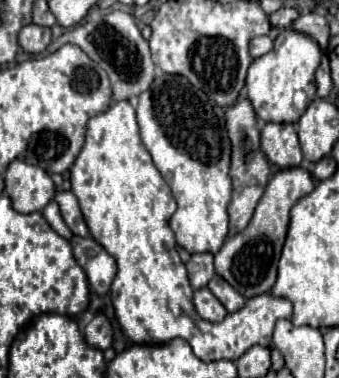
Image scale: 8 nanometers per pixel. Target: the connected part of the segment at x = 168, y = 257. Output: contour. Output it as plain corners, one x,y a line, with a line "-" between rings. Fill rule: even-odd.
127,100
113,102
107,112
89,118
85,146
81,148
75,164
71,166
71,192
79,200
91,236
117,260
119,270
111,284
111,302
115,308
115,320
121,332
125,334
127,346
133,344
155,346
155,344
167,344
175,338
183,338
191,344
193,354
203,362
215,362
215,360
235,362
255,344
269,346
275,322
281,318
291,318
293,312
291,302
285,298
275,298
271,294
261,294
247,300
247,304
241,310
227,314
221,324
207,322
195,312
193,288
189,284
187,270
177,254
175,238
169,226
169,220
177,204
171,196
171,188
155,168
151,154
141,144
135,108

